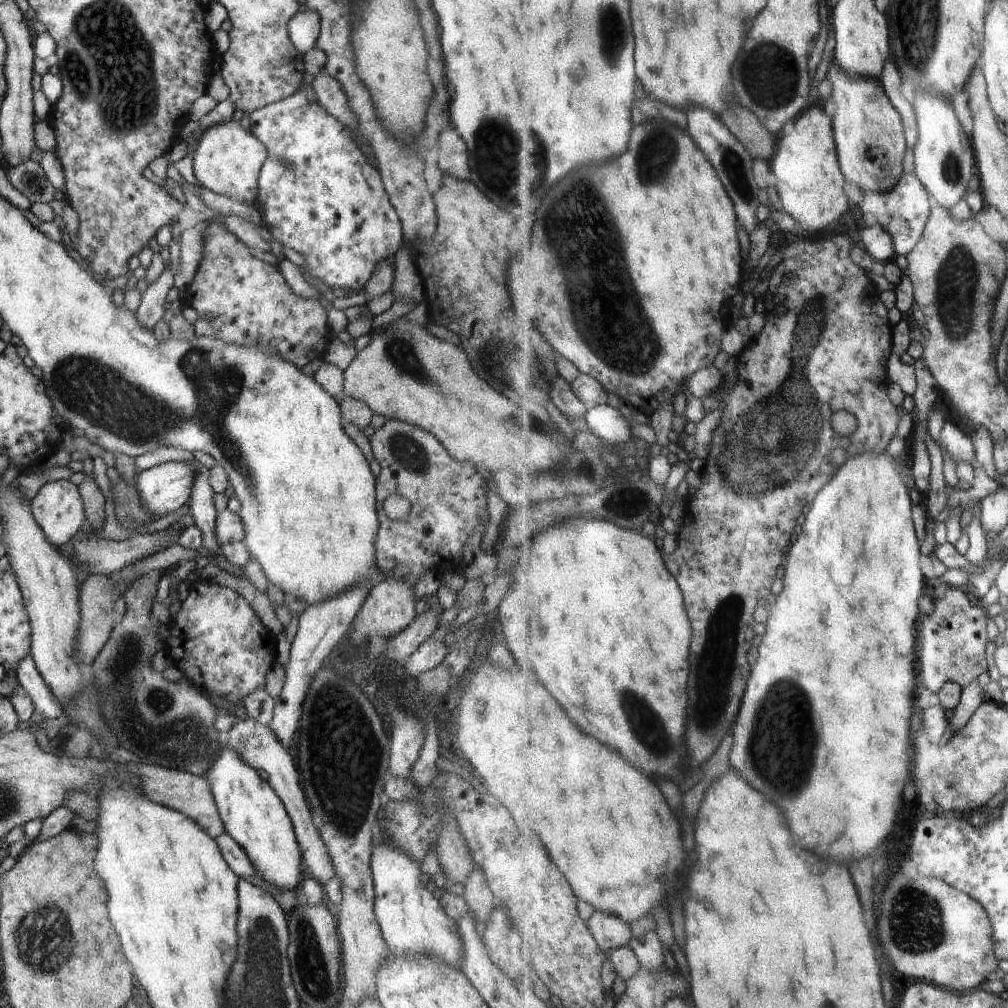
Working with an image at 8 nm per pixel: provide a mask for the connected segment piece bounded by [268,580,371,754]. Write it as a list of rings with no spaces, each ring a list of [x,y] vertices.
[[[362,580],[354,588],[348,588],[346,592],[340,592],[338,596],[332,596],[330,600],[312,604],[298,618],[297,633],[291,644],[290,657],[286,668],[283,668],[285,670],[285,683],[280,696],[275,699],[272,722],[268,724],[272,736],[292,754],[294,754],[292,747],[294,734],[298,732],[300,718],[302,718],[302,703],[308,694],[308,688],[310,688],[314,676],[318,674],[318,670],[325,664],[326,658],[334,646],[342,641],[343,636],[348,633],[348,628],[351,628],[358,610],[364,604],[364,600],[371,589],[366,584],[368,582]]]

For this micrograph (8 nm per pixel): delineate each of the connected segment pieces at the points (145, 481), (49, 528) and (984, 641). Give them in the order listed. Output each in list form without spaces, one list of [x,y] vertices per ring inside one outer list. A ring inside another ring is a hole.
[[[167,462],[138,471],[134,486],[144,512],[158,519],[188,504],[192,492],[194,468],[182,462]]]
[[[60,479],[46,482],[31,499],[30,512],[32,512],[32,516],[36,519],[45,537],[54,546],[64,546],[68,540],[72,540],[86,526],[82,496],[78,492],[78,487],[70,480]]]
[[[948,585],[946,594],[938,600],[936,608],[944,608],[946,614],[936,614],[936,622],[924,624],[924,646],[922,646],[922,666],[924,684],[939,693],[948,682],[957,682],[965,689],[974,684],[990,668],[988,660],[988,618],[986,608],[972,604],[970,596],[962,588]],[[930,634],[930,636],[928,636]]]

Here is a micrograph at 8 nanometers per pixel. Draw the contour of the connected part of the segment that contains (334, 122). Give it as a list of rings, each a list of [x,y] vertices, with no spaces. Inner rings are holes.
[[[311,84],[302,86],[300,90],[284,98],[284,100],[259,108],[256,112],[249,114],[247,120],[250,122],[250,126],[247,126],[248,132],[252,132],[266,146],[266,160],[264,160],[264,164],[262,164],[259,172],[257,182],[258,196],[255,205],[258,212],[263,216],[263,221],[267,224],[268,229],[273,231],[268,236],[272,236],[282,246],[283,250],[288,252],[289,256],[299,260],[308,272],[312,274],[313,278],[324,282],[326,286],[333,290],[343,288],[351,293],[363,291],[374,272],[374,268],[376,268],[375,264],[388,257],[394,257],[399,246],[402,246],[403,243],[400,220],[398,220],[394,208],[390,206],[379,171],[368,163],[366,156],[362,154],[359,146],[350,136],[349,128],[322,108]]]

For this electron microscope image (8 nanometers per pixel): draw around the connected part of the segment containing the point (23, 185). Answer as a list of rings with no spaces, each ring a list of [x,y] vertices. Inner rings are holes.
[[[32,159],[16,168],[5,169],[8,182],[20,190],[31,203],[48,204],[54,200],[54,188],[47,182],[46,174],[38,162]]]

